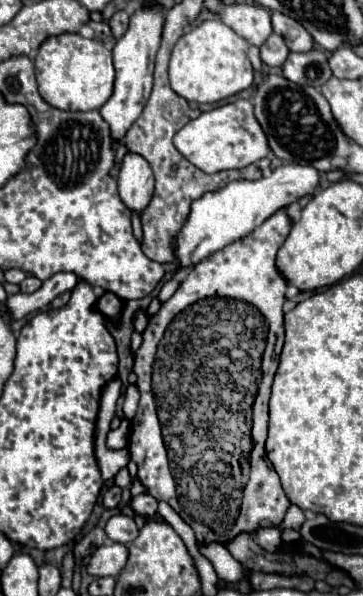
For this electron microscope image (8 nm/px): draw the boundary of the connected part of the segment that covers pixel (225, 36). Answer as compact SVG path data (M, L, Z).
M203 21L173 47L169 63L171 89L189 103L215 103L247 89L253 83L253 67L247 59L247 49L249 43L223 21Z

